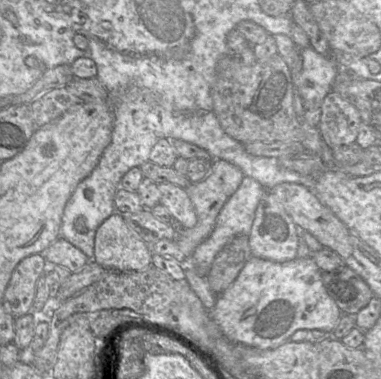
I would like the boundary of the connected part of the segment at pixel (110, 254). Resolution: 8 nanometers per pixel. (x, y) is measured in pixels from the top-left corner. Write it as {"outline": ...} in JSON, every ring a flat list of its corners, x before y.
{"outline":[[113,213,97,228,93,260,107,270,141,271,151,266,149,245]]}

